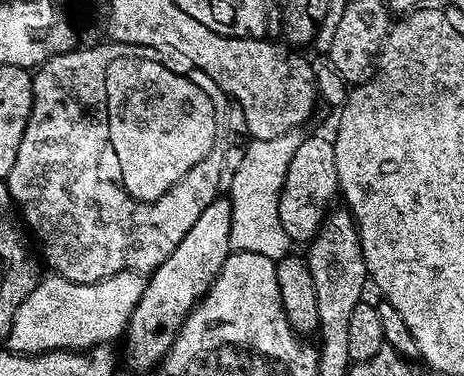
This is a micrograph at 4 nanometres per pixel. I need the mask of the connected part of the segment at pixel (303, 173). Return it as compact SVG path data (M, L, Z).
M305 136L298 151L294 151L294 159L290 159L286 179L280 186L278 215L282 219L282 227L286 227L289 242L307 243L315 237L330 212L328 204L335 197L337 200L339 183L335 144L329 138L327 141L324 137Z

